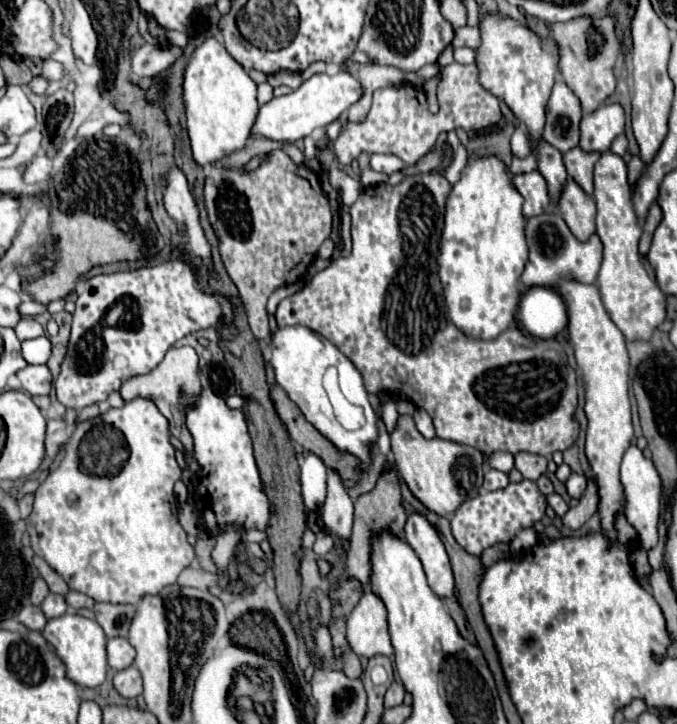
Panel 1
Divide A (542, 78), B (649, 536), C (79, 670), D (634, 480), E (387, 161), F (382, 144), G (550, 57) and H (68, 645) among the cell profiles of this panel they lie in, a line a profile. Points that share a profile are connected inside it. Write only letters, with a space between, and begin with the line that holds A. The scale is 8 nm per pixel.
A G
B D
C H
E
F

